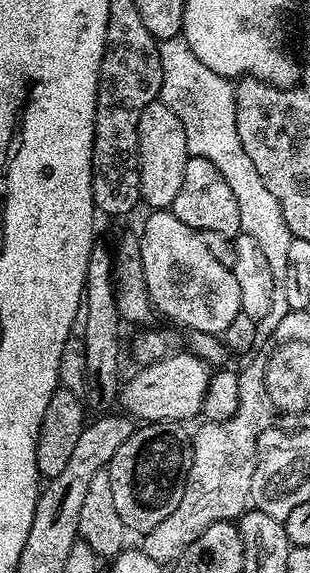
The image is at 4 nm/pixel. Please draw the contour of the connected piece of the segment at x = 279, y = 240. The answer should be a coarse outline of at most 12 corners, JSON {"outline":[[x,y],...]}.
{"outline":[[184,36],[160,42],[159,100],[190,157],[219,167],[273,276],[264,339],[291,311],[294,239],[235,125],[234,82]]}

